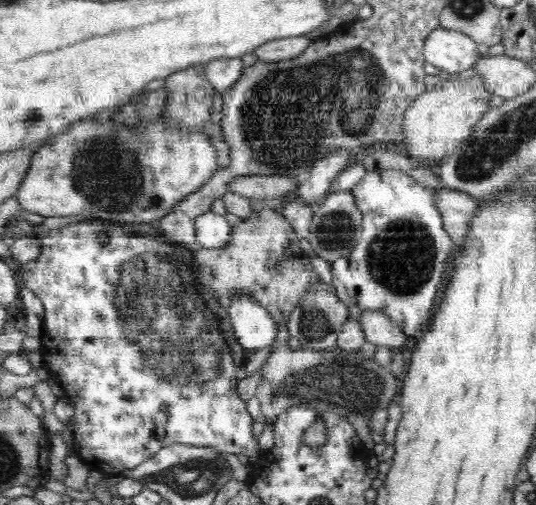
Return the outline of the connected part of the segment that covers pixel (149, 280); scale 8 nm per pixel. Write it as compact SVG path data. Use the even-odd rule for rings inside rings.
M104 220L72 223L59 229L52 229L45 236L40 239L41 255L20 265L21 283L28 286L28 289L41 299L44 306L44 326L40 337L41 347L38 350L44 363L42 367L49 372L51 380L60 384L63 398L74 407L74 415L70 421L73 435L70 444L71 449L75 452L74 455L78 456L90 470L105 473L110 478L122 475L124 469L138 467L140 463L150 459L154 453L158 453L162 447L168 447L175 443L210 447L224 453L234 453L251 465L258 461L261 449L252 431L252 425L256 419L250 416L248 406L246 406L247 401L242 400L242 396L236 390L239 383L239 380L236 379L238 366L234 364L230 347L226 344L224 335L218 333L220 321L210 309L206 309L202 297L198 295L198 292L205 292L204 287L192 286L190 283L182 281L182 275L180 275L180 269L185 263L191 279L196 280L196 267L192 267L193 249L179 249L162 236L130 234L128 231L124 231L122 226L106 223ZM102 231L106 232L110 239L107 244L102 244L100 241L99 235ZM156 427L166 430L164 439L157 440L153 437Z

